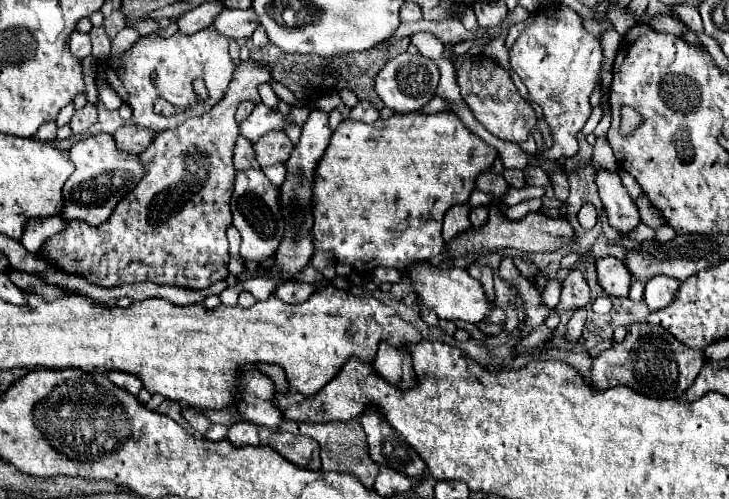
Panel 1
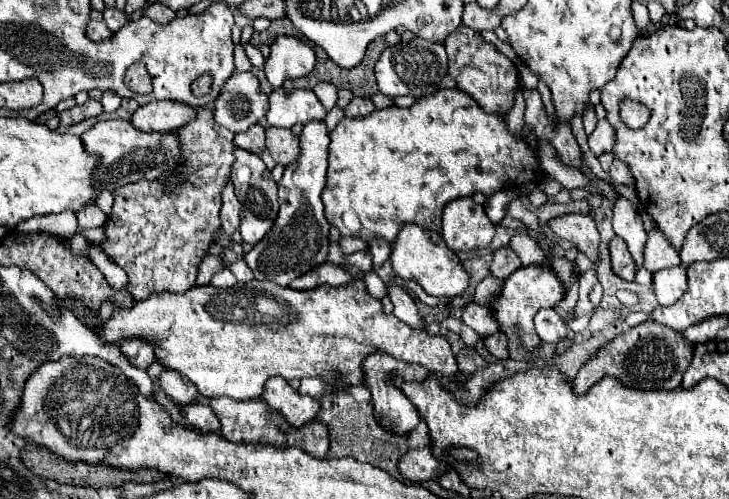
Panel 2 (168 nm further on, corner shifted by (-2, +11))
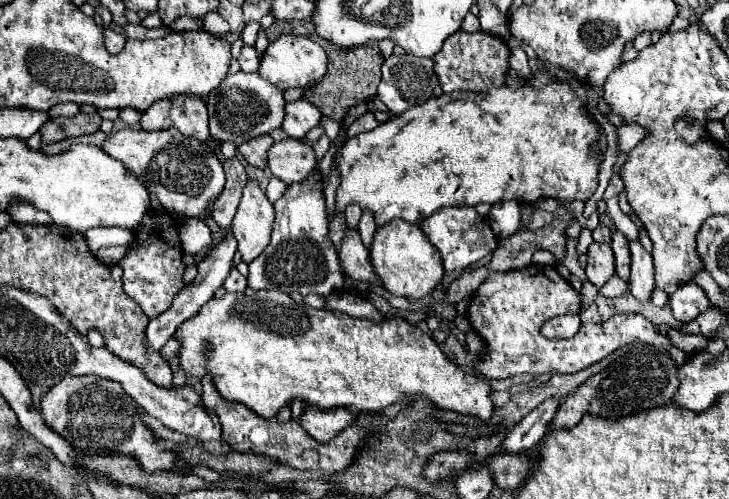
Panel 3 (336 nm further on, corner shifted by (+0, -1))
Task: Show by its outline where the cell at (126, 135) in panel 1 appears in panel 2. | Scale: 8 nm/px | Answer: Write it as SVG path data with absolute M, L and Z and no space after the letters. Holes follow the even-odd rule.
M153 100L135 112L131 122L143 132L173 132L175 128L189 124L189 120L195 120L195 114L197 110L189 108L189 104L173 104L173 100Z

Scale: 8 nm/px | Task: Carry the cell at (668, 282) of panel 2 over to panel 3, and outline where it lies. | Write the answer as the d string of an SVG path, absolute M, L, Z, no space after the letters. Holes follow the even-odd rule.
M693 282L683 284L675 292L671 292L669 306L673 310L675 320L679 320L679 322L691 322L697 314L711 308L707 294Z

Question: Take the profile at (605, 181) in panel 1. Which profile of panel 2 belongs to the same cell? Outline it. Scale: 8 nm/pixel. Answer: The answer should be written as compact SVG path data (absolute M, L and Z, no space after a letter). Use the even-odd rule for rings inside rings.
M621 196L617 198L617 204L613 206L613 232L627 242L629 252L635 258L637 268L641 268L643 266L643 248L645 248L645 242L647 242L647 232L643 228L641 216L637 214L635 206Z

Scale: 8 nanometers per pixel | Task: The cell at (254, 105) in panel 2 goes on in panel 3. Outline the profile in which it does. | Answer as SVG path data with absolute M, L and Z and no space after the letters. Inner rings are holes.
M237 72L227 76L215 92L207 98L209 108L209 132L213 130L223 142L235 142L237 146L257 138L259 134L269 134L283 122L283 90L271 88L259 74Z

